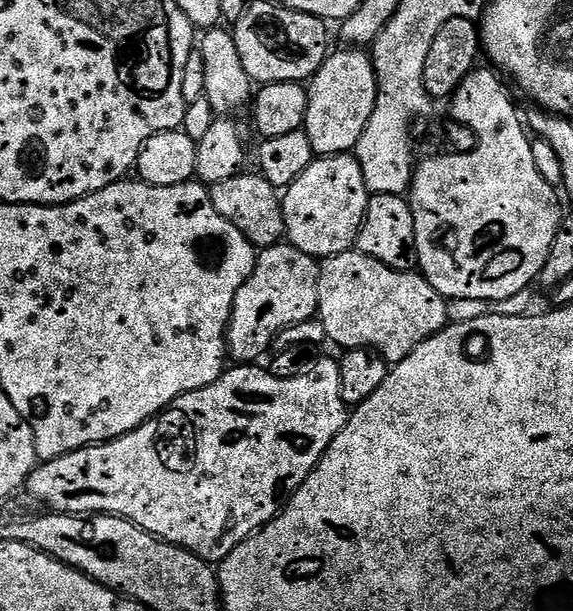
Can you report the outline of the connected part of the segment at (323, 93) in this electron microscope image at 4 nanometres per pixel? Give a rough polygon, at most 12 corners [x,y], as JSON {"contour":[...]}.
{"contour":[[362,47],[310,78],[304,128],[318,157],[357,150],[378,98]]}

